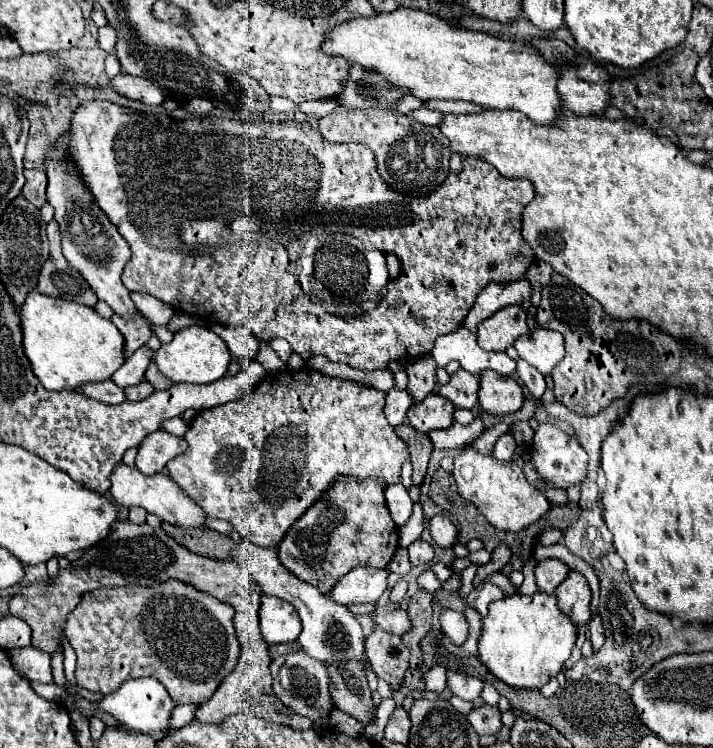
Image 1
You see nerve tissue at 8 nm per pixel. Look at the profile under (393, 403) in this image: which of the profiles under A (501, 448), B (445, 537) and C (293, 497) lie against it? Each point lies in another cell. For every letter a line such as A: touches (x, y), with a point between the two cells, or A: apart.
A: apart
B: apart
C: touches (384, 413)

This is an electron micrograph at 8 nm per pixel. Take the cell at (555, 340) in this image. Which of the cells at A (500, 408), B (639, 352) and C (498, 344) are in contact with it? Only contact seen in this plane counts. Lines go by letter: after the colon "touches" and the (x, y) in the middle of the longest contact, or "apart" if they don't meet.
A: apart
B: touches (563, 340)
C: touches (521, 336)

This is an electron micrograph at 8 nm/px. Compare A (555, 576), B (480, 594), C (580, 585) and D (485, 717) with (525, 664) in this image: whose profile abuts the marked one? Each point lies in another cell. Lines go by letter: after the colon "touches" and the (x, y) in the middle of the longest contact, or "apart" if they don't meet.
A: touches (546, 592)
B: touches (490, 604)
C: touches (563, 611)
D: apart

